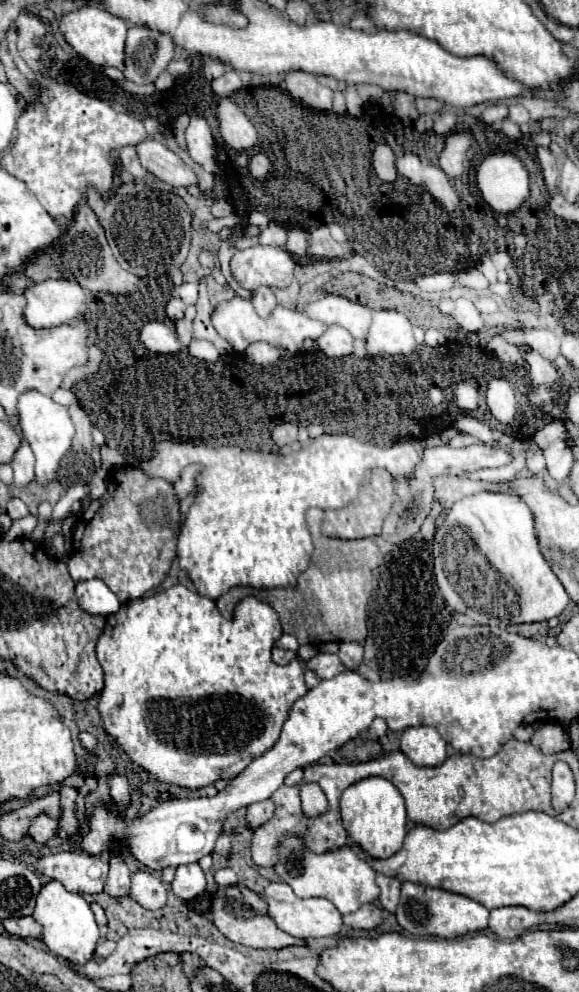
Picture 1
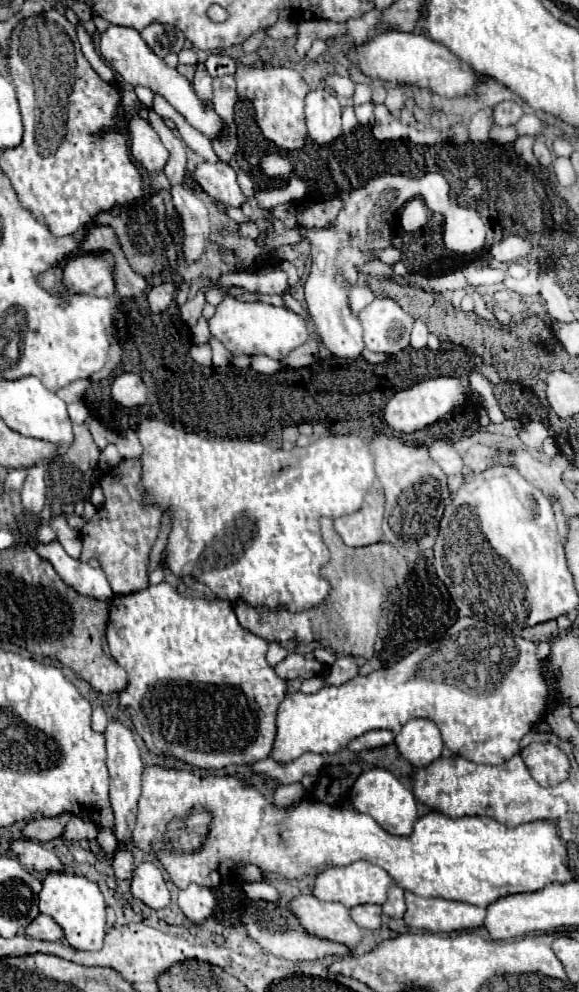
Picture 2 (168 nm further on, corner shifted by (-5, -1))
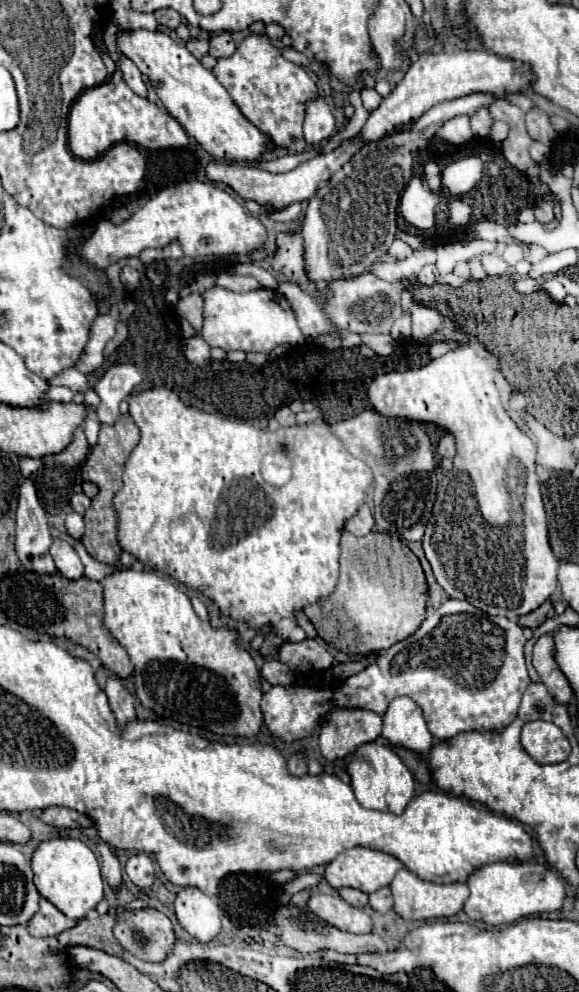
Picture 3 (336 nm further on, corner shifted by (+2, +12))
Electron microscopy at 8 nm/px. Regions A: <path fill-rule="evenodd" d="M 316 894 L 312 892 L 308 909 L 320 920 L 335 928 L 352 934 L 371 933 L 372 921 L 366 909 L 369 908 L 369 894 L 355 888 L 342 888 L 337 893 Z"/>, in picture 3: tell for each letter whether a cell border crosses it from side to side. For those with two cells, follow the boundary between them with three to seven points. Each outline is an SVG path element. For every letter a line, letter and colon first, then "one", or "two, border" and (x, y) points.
A: two, border (337, 892), (350, 904), (365, 910)

